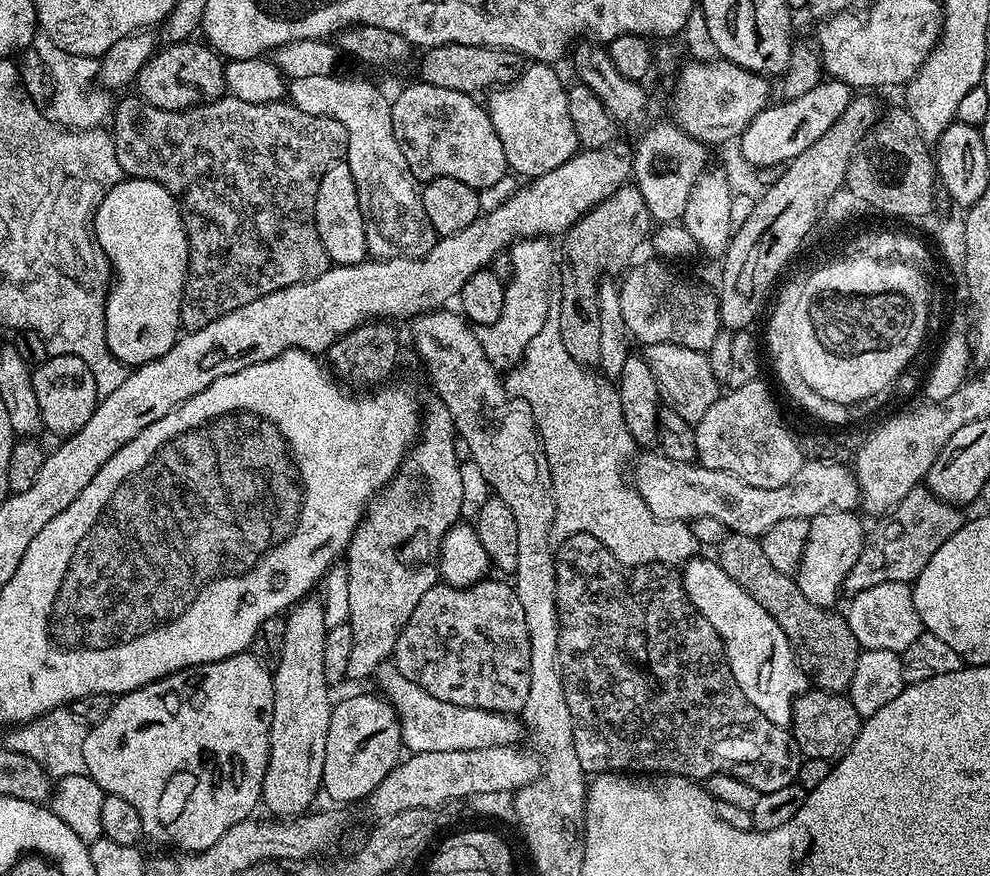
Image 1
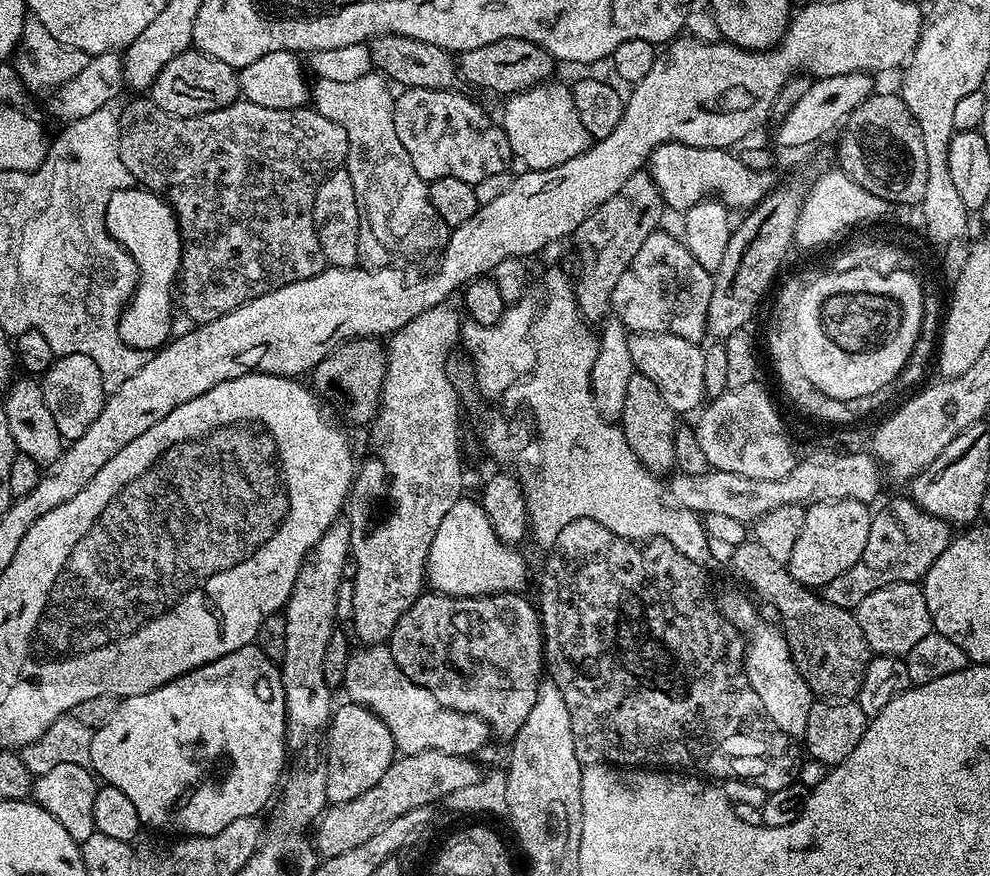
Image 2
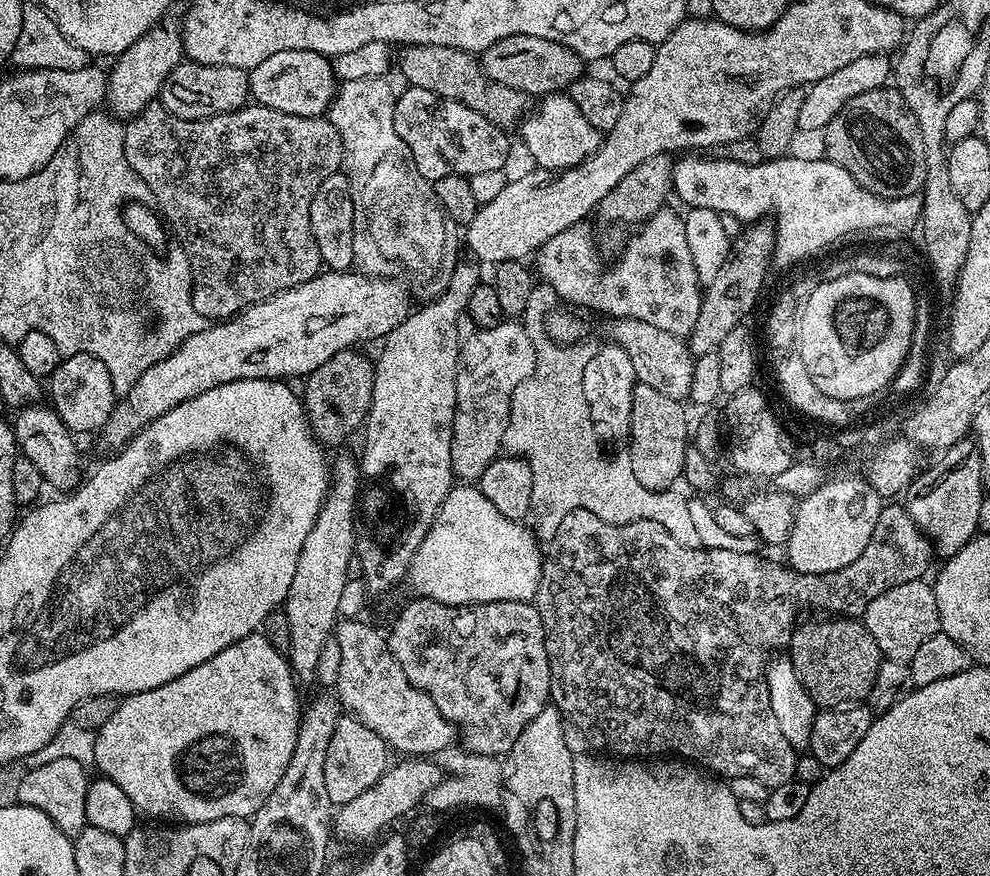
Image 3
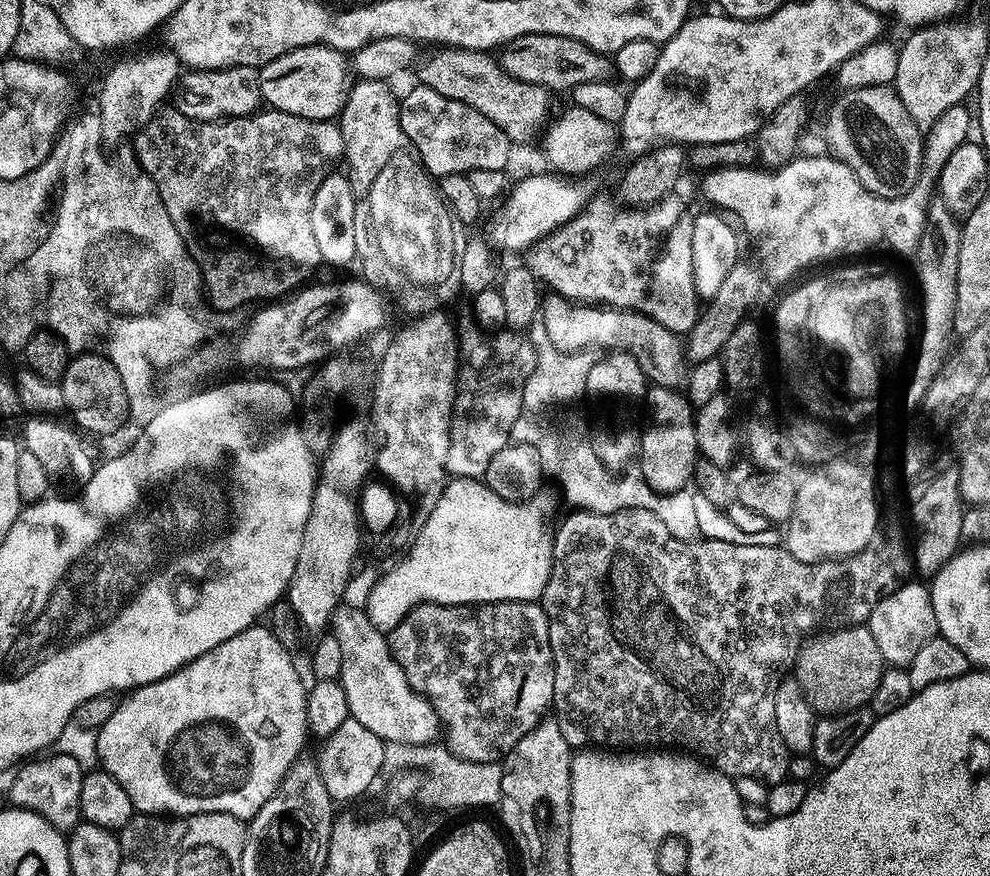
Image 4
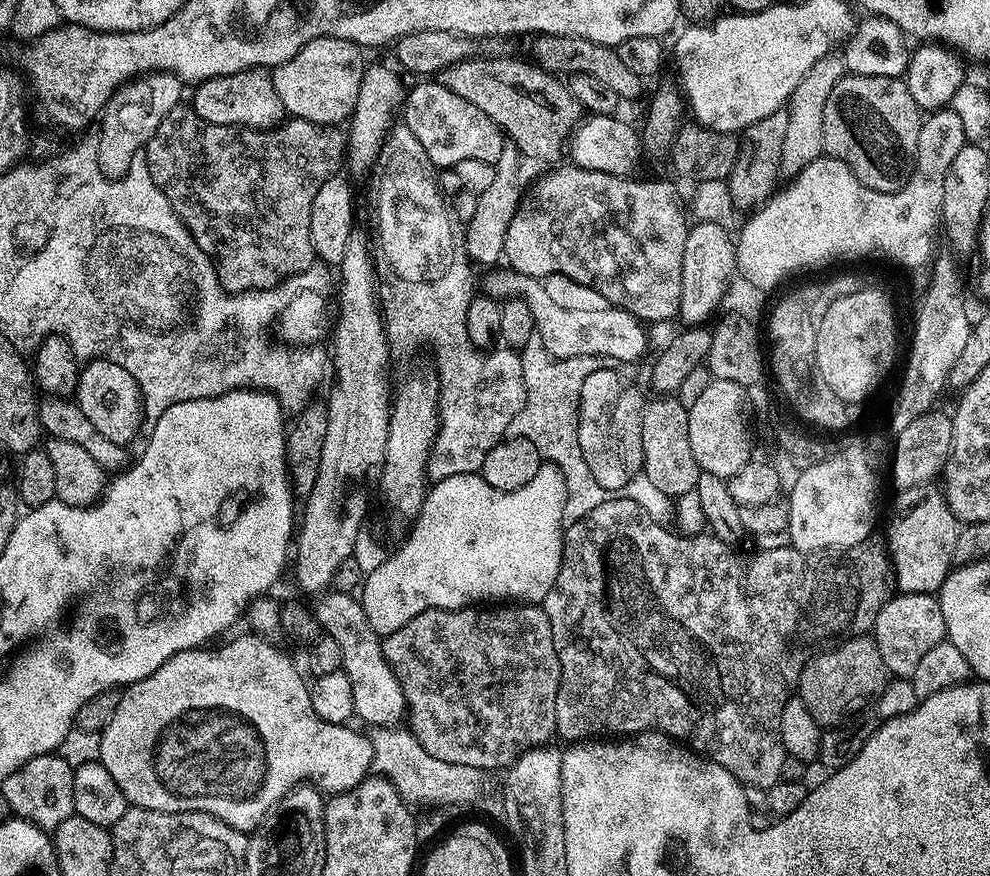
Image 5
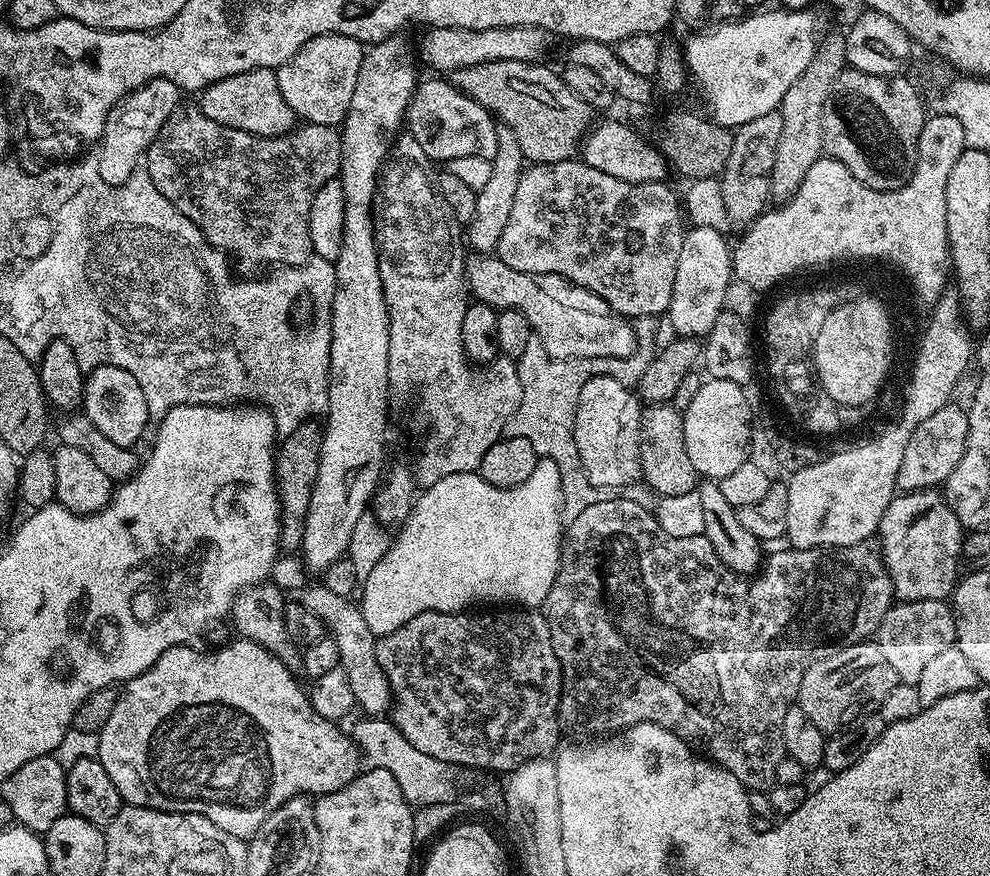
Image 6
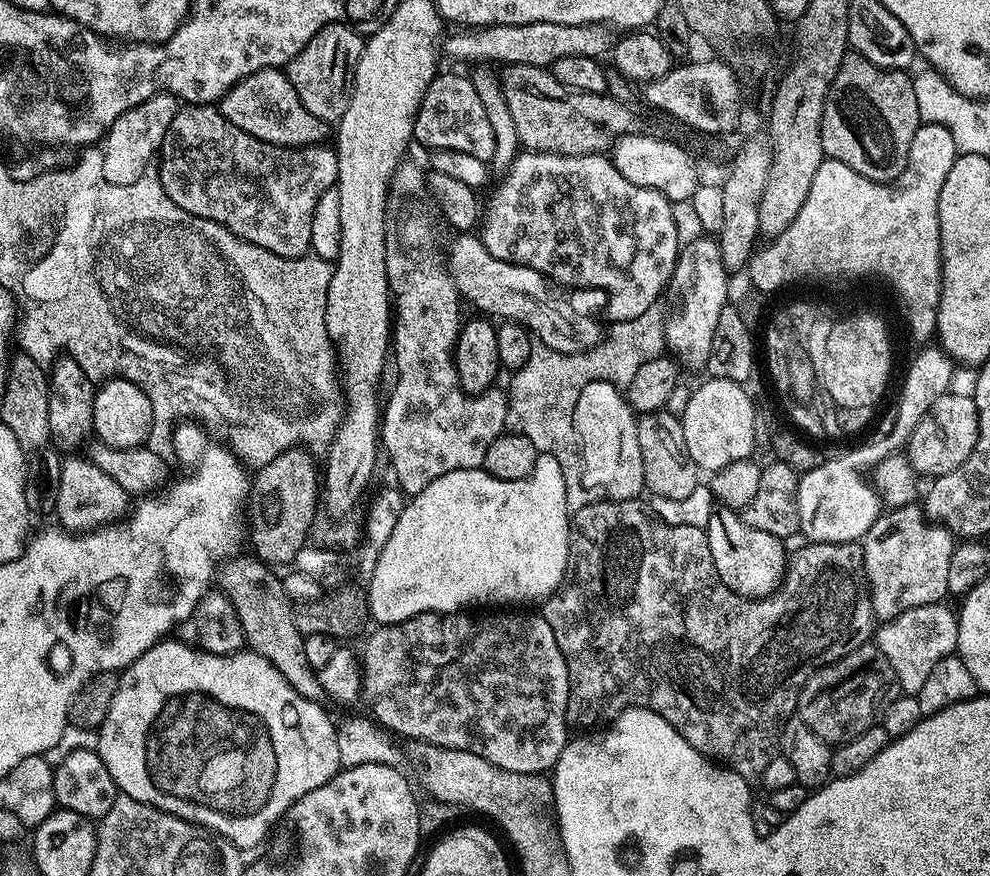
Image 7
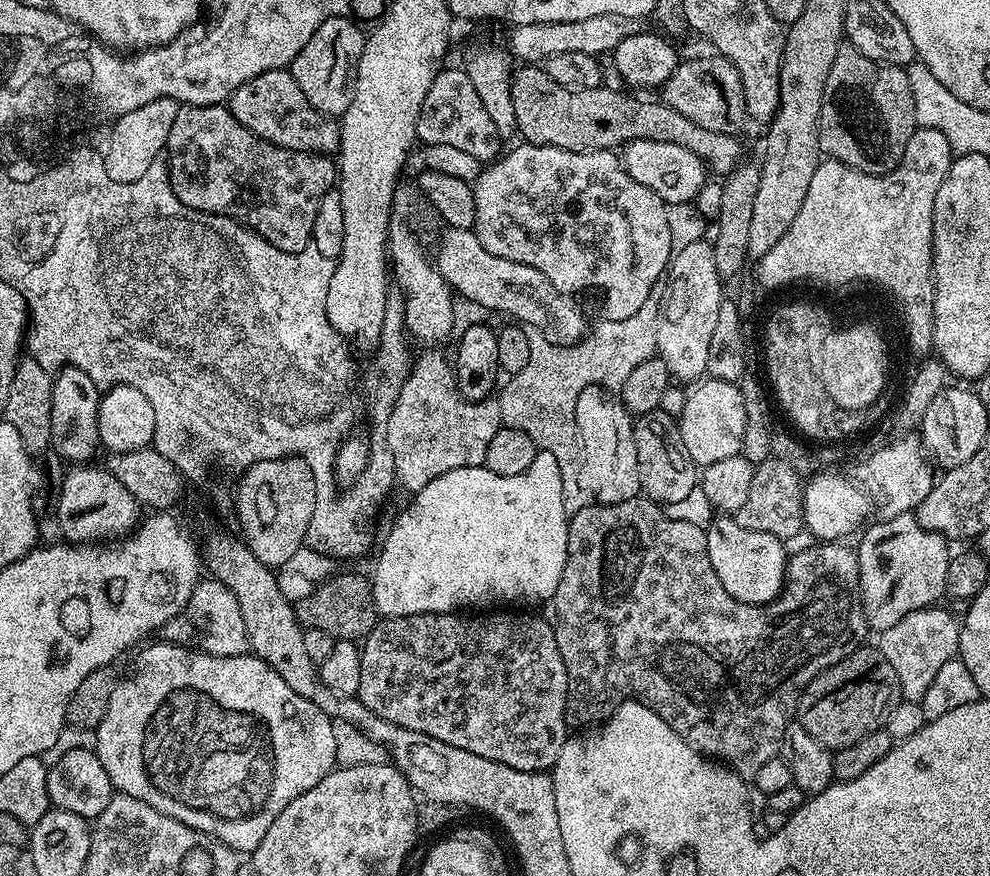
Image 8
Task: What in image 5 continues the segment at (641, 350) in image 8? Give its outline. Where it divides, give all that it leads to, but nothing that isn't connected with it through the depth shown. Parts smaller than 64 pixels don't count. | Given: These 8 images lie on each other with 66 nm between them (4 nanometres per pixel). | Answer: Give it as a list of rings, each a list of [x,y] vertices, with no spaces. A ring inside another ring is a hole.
[[[536,331],[522,347],[522,374],[524,386],[530,386],[532,394],[542,396],[526,396],[522,410],[510,422],[508,436],[521,436],[534,446],[538,446],[541,461],[558,466],[562,470],[562,478],[566,478],[566,494],[570,494],[570,502],[564,507],[565,521],[581,520],[590,510],[602,506],[606,493],[598,482],[594,482],[594,474],[590,474],[590,466],[586,466],[586,458],[582,458],[582,446],[578,446],[578,426],[580,425],[580,395],[582,382],[594,370],[605,367],[603,356],[579,356],[555,360],[544,349],[542,338]]]

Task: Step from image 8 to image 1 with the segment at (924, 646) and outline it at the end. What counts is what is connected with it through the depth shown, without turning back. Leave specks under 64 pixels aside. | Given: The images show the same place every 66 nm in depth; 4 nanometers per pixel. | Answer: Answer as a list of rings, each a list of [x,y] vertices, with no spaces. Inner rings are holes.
[[[882,582],[882,586],[870,586],[870,590],[862,590],[847,602],[846,619],[861,649],[902,653],[921,634],[922,625],[918,610],[914,608],[912,589],[905,582]]]

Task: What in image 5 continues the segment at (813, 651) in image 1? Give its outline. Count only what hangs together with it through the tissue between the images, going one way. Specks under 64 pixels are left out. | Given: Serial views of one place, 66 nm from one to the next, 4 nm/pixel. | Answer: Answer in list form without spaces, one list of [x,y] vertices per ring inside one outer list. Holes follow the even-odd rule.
[[[860,634],[853,638],[845,639],[827,650],[817,651],[816,655],[804,665],[800,672],[800,683],[798,685],[798,699],[806,702],[806,710],[814,714],[814,718],[822,726],[835,726],[845,723],[849,718],[863,713],[864,708],[873,703],[877,696],[882,694],[882,690],[888,685],[890,673],[886,662],[882,662],[882,654],[878,650],[875,639],[867,635]]]

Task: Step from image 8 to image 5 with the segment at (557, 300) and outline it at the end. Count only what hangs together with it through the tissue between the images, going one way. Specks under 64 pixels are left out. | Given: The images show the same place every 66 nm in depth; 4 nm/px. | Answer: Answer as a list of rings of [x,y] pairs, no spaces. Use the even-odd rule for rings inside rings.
[[[511,270],[505,271],[505,276],[500,276],[496,284],[504,294],[519,294],[523,298],[530,312],[533,315],[535,331],[542,338],[544,349],[552,355],[555,360],[565,360],[566,358],[578,358],[579,356],[603,356],[605,361],[621,360],[628,364],[631,360],[640,360],[644,356],[644,351],[648,348],[648,336],[644,333],[645,325],[632,316],[624,308],[615,306],[600,306],[604,308],[567,308],[564,304],[559,304],[550,293],[544,289],[545,284],[535,276],[523,276],[520,272]]]

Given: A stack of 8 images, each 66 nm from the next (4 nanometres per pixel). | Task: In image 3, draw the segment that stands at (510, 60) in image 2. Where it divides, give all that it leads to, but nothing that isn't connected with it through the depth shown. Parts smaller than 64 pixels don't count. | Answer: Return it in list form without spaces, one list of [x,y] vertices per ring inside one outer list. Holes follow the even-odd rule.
[[[510,35],[499,39],[481,53],[480,61],[488,77],[512,89],[520,89],[529,96],[565,91],[584,74],[584,61],[576,52],[538,35]]]

